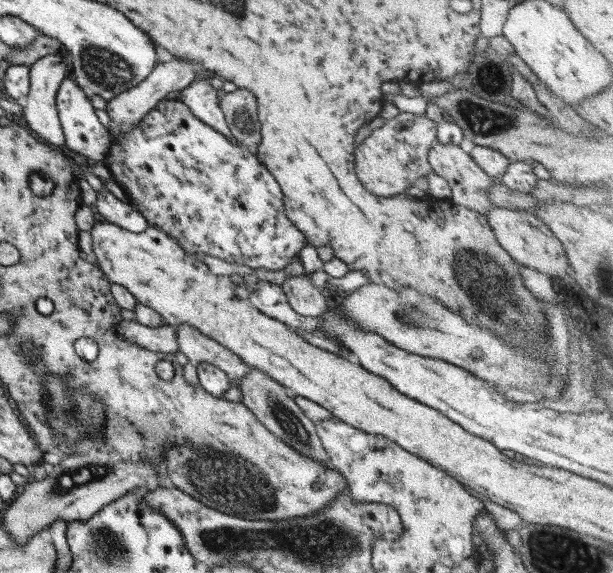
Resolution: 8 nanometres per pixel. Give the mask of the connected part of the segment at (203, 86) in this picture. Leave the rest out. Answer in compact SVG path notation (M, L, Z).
M198 78L190 87L180 92L177 100L183 101L199 121L226 136L233 144L238 144L226 124L220 100L217 98L220 94L212 87L211 79Z

